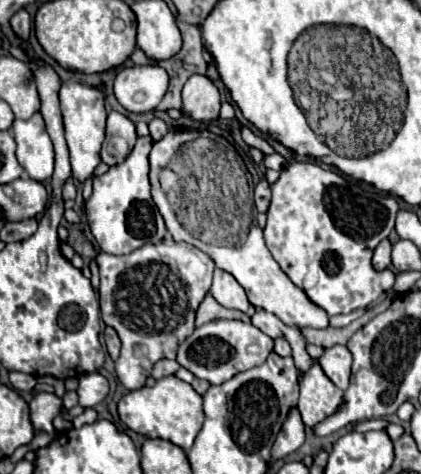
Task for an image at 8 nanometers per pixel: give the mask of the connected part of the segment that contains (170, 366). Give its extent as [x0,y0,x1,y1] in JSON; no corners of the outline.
[152,360,180,380]

